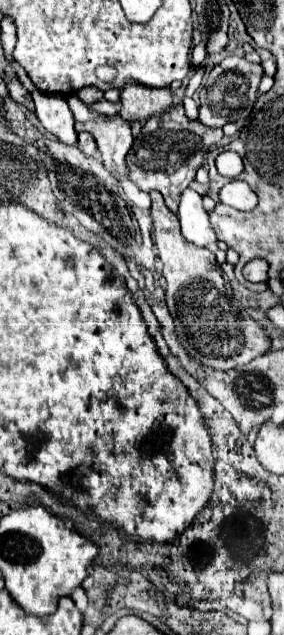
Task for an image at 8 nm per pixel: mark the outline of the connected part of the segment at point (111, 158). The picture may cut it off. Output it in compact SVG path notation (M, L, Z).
M120 115L114 117L96 117L88 123L76 123L78 131L88 131L98 143L98 149L104 159L104 167L112 175L128 177L126 169L126 155L132 147L132 133L130 123L124 121Z

